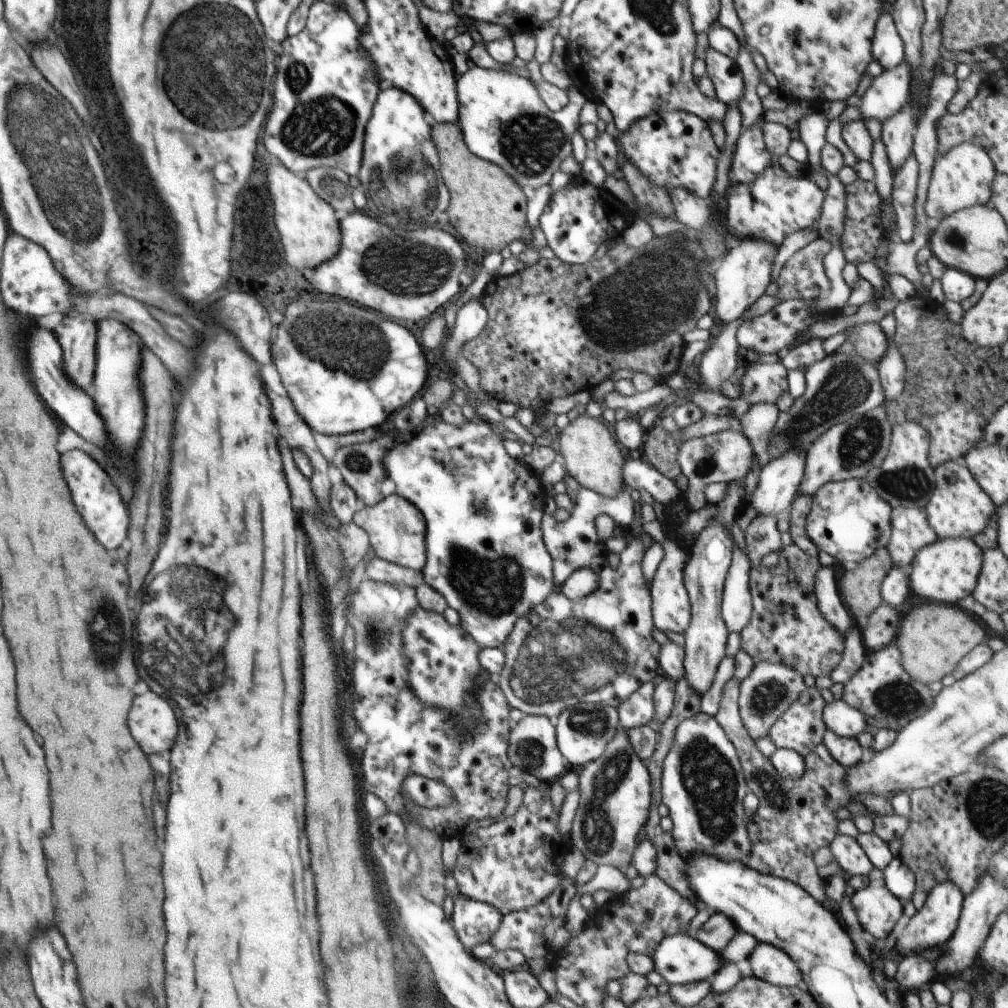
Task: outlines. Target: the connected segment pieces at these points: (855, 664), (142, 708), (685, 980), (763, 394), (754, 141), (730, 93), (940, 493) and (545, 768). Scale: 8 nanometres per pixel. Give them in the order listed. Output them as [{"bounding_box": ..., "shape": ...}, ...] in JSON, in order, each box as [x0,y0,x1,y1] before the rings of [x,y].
[{"bounding_box":[829,621,867,683],"shape":[[[854,621],[845,634],[844,642],[845,651],[843,652],[843,659],[829,674],[834,683],[846,683],[849,675],[860,670],[867,651],[863,645],[862,628],[857,626]]]},{"bounding_box":[128,691,177,754],"shape":[[[153,691],[136,696],[136,702],[132,704],[132,710],[128,714],[128,726],[130,726],[134,740],[140,744],[140,748],[146,754],[160,754],[164,750],[171,749],[177,736],[177,722],[172,706],[165,696],[160,697]]]},{"bounding_box":[651,934,723,986],"shape":[[[686,934],[664,937],[651,956],[656,972],[665,978],[669,986],[710,981],[723,965],[720,953],[709,949],[706,944],[702,944],[696,937],[692,938]]]},{"bounding_box":[740,361,789,405],"shape":[[[781,361],[774,364],[753,363],[746,365],[746,372],[740,379],[741,394],[744,394],[744,400],[749,405],[758,403],[776,403],[782,395],[789,394],[789,386],[787,381],[787,369],[782,365]]]},{"bounding_box":[731,118,772,183],"shape":[[[760,118],[752,126],[743,128],[738,137],[731,164],[732,179],[735,182],[751,183],[771,164],[772,155],[766,148],[761,127],[764,121]]]},{"bounding_box":[705,45,745,106],"shape":[[[709,45],[706,48],[705,63],[718,100],[726,106],[740,104],[745,93],[745,82],[736,58],[733,59]]]},{"bounding_box":[925,460,997,539],"shape":[[[954,460],[945,462],[935,468],[935,480],[935,490],[925,509],[928,522],[938,538],[973,539],[980,534],[986,528],[989,518],[996,512],[997,506],[982,490],[968,467],[960,466]]]},{"bounding_box":[507,714,569,784],"shape":[[[525,714],[522,720],[511,725],[507,750],[515,770],[532,774],[548,784],[554,779],[559,779],[569,768],[568,762],[558,748],[554,723],[555,721],[542,715]]]}]

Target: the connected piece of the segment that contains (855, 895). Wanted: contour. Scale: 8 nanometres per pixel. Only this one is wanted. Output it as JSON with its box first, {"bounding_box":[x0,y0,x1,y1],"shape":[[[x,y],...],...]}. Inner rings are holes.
{"bounding_box":[849,884,904,940],"shape":[[[870,884],[849,893],[863,929],[880,940],[888,938],[903,914],[904,902],[884,884]]]}

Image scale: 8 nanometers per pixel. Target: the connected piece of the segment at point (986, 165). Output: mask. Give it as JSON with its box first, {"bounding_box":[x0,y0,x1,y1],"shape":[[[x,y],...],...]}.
{"bounding_box":[925,143,997,221],"shape":[[[960,143],[945,155],[938,155],[927,190],[925,205],[927,216],[941,221],[960,209],[974,205],[990,205],[996,173],[997,170],[987,150],[974,143]]]}

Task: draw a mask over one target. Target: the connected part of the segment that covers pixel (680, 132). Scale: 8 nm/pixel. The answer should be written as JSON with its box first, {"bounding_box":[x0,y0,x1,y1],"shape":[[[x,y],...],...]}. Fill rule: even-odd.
{"bounding_box":[616,111,720,200],"shape":[[[656,111],[636,121],[627,131],[616,138],[619,140],[628,162],[636,165],[639,173],[666,192],[684,187],[696,196],[708,200],[717,177],[717,162],[720,149],[716,147],[707,121],[686,111]]]}

